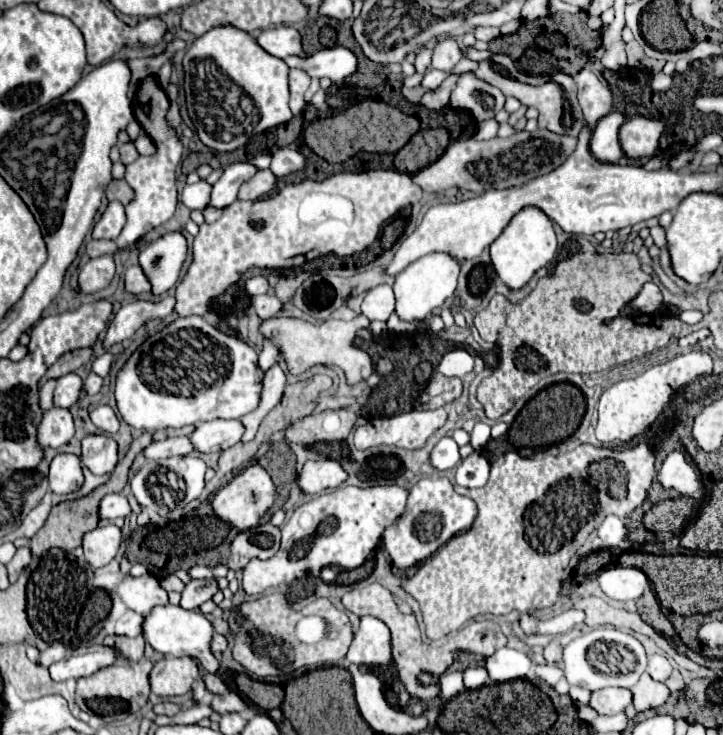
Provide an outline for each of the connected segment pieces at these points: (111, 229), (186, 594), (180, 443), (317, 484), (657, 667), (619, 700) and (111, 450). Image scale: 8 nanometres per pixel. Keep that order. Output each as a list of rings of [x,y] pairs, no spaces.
[[[110,201],[106,211],[102,213],[100,221],[94,225],[92,237],[94,239],[116,239],[122,231],[126,223],[126,215],[124,215],[124,205],[120,201]]]
[[[196,579],[196,581],[190,581],[186,585],[186,589],[182,591],[180,605],[184,609],[198,609],[202,603],[212,599],[216,591],[218,591],[218,581],[216,579]]]
[[[187,436],[168,437],[164,440],[154,441],[150,447],[142,452],[149,460],[162,460],[172,456],[182,456],[194,453],[194,447]]]
[[[322,459],[322,461],[308,461],[298,473],[296,481],[304,493],[314,495],[324,489],[336,489],[346,479],[348,479],[348,473],[338,461]]]
[[[652,655],[650,657],[650,665],[648,665],[648,673],[656,679],[656,681],[666,681],[672,673],[672,665],[668,663],[666,657],[662,655]]]
[[[608,687],[592,693],[590,707],[594,707],[600,715],[614,715],[618,711],[624,711],[632,703],[630,689],[624,687]]]
[[[88,435],[82,441],[82,463],[94,475],[110,473],[118,463],[118,443],[108,435]]]

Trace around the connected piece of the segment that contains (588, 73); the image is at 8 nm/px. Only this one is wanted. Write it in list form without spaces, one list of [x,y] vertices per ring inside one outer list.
[[[584,67],[574,75],[574,81],[578,85],[580,107],[590,125],[594,125],[598,119],[612,111],[612,93],[604,83],[600,83],[592,69]]]

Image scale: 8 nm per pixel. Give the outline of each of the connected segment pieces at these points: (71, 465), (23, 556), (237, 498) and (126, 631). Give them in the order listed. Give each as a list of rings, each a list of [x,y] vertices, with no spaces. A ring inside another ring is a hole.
[[[56,455],[50,465],[50,491],[54,493],[74,493],[82,487],[82,463],[78,455]]]
[[[20,547],[18,551],[16,551],[16,555],[14,555],[14,559],[6,565],[6,569],[8,569],[8,575],[10,575],[10,583],[14,583],[16,579],[18,579],[18,575],[20,575],[20,571],[28,565],[32,561],[32,553],[30,553],[30,547]]]
[[[250,465],[248,469],[244,469],[240,475],[236,475],[226,487],[222,487],[214,495],[212,509],[220,519],[232,523],[240,531],[248,531],[248,529],[256,527],[260,523],[262,515],[272,507],[274,495],[276,495],[276,487],[270,479],[270,475],[256,475],[256,465]]]
[[[126,611],[114,625],[114,633],[116,635],[128,635],[128,637],[138,637],[142,635],[142,623],[144,623],[144,617],[140,613],[134,613],[134,611]]]

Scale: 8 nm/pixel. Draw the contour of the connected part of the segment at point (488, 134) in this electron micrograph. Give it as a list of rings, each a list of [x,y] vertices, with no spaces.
[[[488,119],[488,121],[482,121],[480,123],[480,127],[474,133],[474,137],[478,141],[486,141],[486,139],[492,139],[496,135],[496,131],[498,131],[498,121],[496,119]]]

